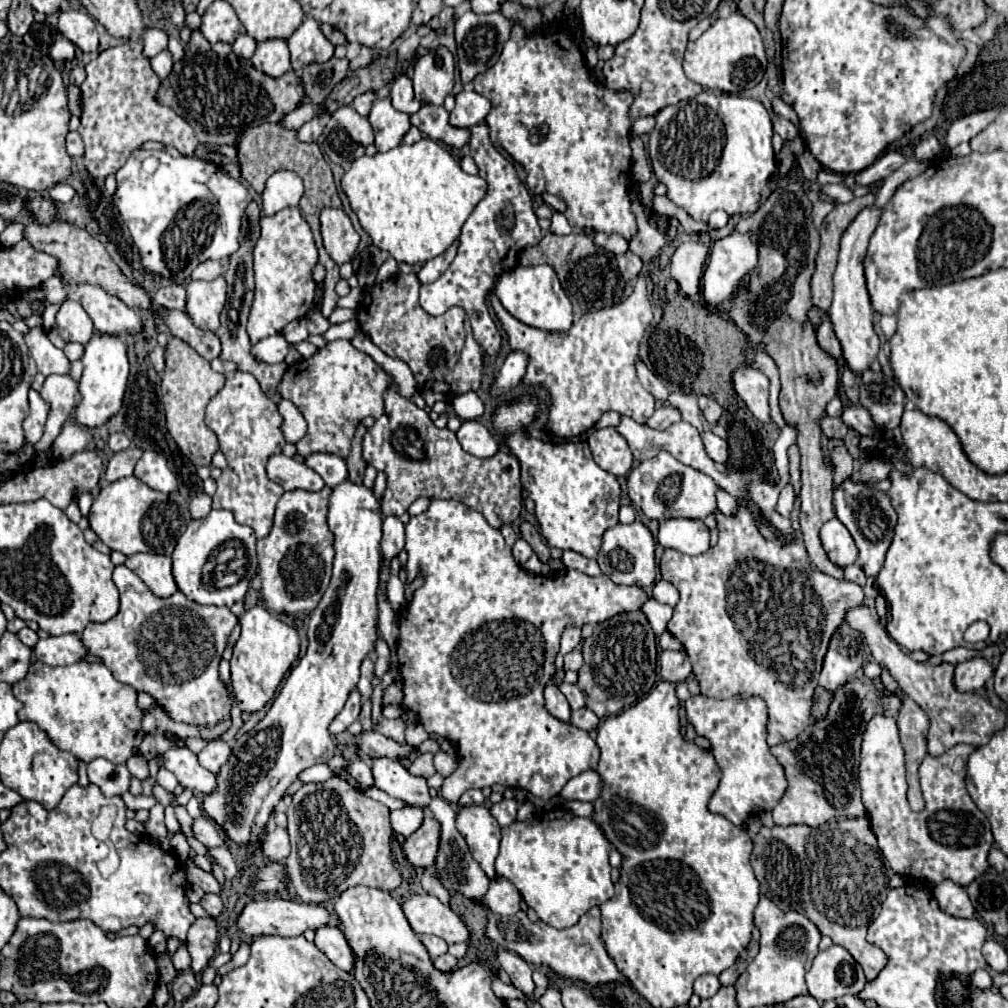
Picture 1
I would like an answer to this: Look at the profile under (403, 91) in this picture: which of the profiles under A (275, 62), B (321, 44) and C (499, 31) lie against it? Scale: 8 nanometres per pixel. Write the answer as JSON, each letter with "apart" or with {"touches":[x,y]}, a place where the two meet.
{"A":"apart","B":"apart","C":"apart"}

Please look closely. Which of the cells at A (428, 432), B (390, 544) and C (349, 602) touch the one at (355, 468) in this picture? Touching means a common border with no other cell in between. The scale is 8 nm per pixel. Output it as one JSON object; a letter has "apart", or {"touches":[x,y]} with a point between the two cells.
{"A":{"touches":[361,448]},"B":"apart","C":{"touches":[354,481]}}

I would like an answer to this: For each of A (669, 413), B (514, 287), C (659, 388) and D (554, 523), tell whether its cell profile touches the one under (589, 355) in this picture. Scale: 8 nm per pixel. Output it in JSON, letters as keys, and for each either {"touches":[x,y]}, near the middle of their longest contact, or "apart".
{"A":{"touches":[652,414]},"B":{"touches":[526,323]},"C":{"touches":[641,383]},"D":{"touches":[569,440]}}

